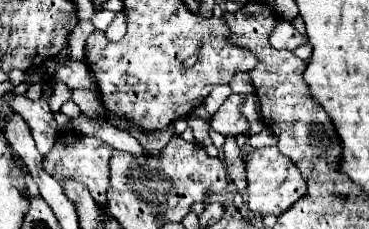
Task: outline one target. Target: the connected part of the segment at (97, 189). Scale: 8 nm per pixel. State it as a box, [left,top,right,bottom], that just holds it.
[44,135,112,207]

